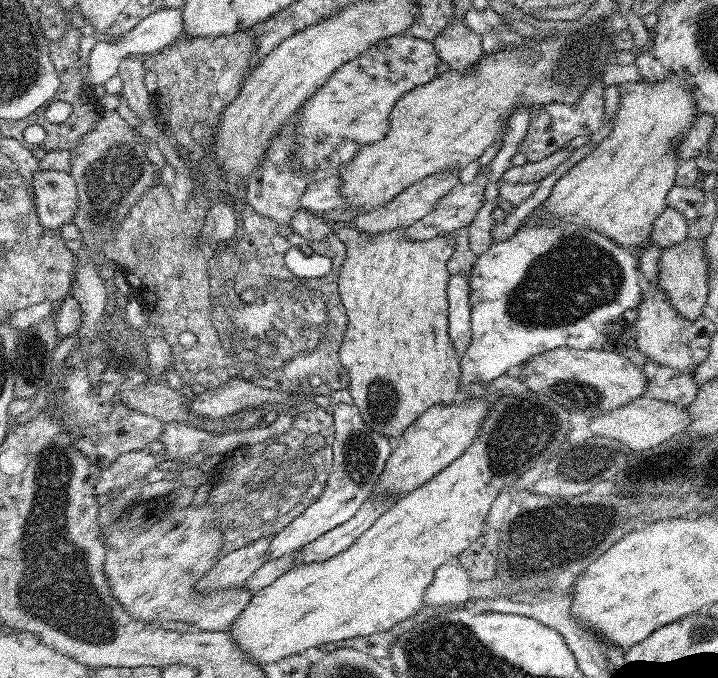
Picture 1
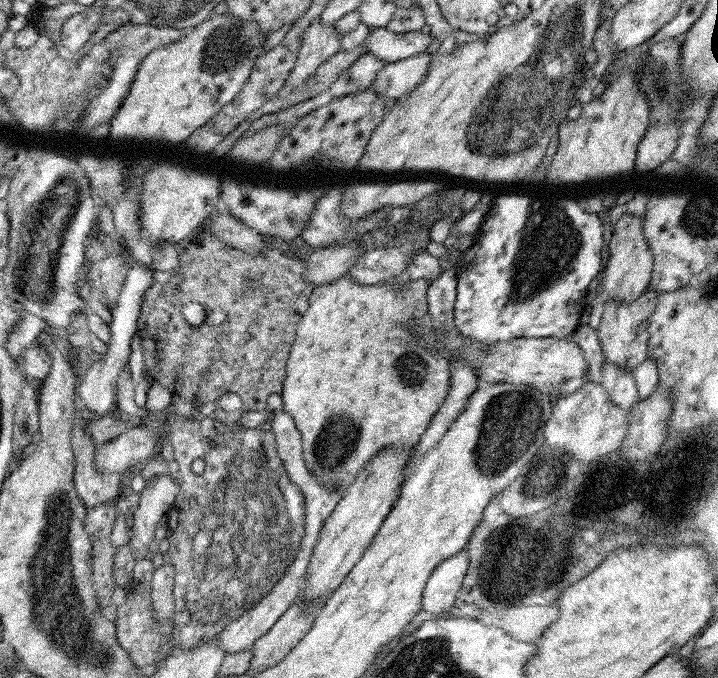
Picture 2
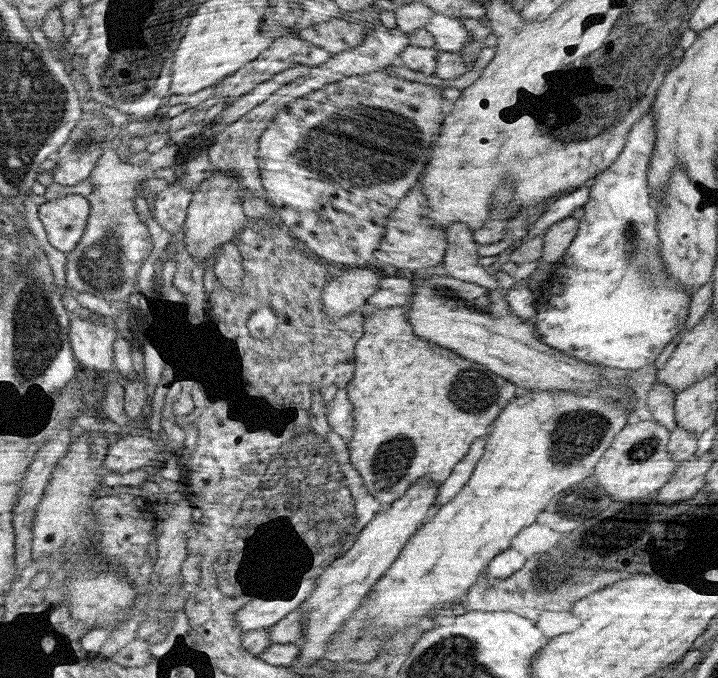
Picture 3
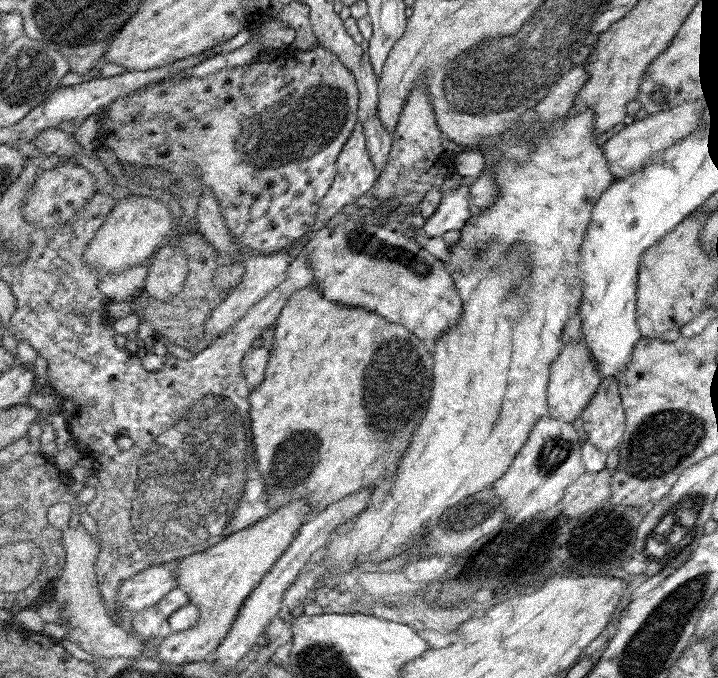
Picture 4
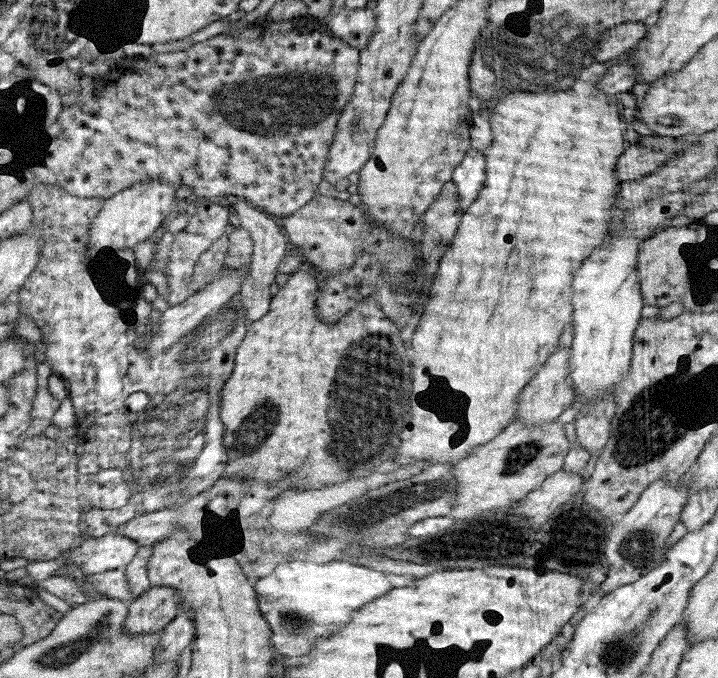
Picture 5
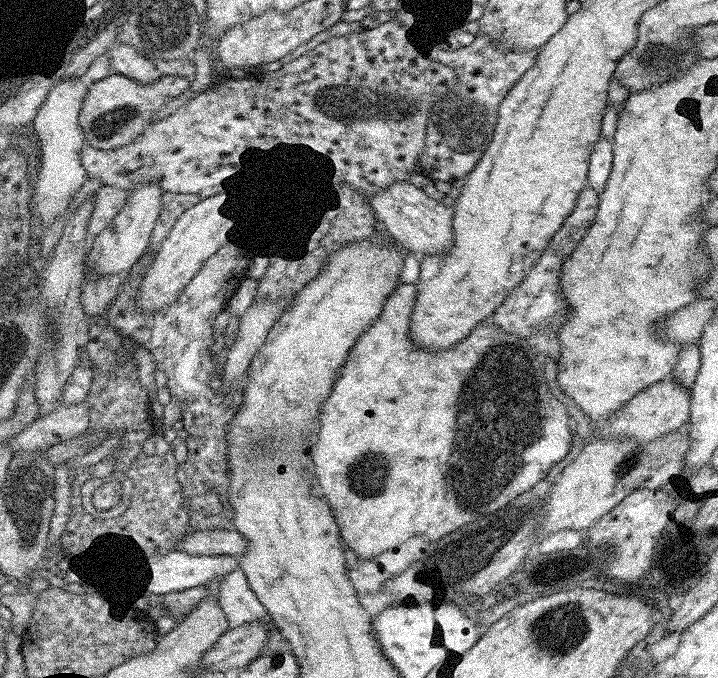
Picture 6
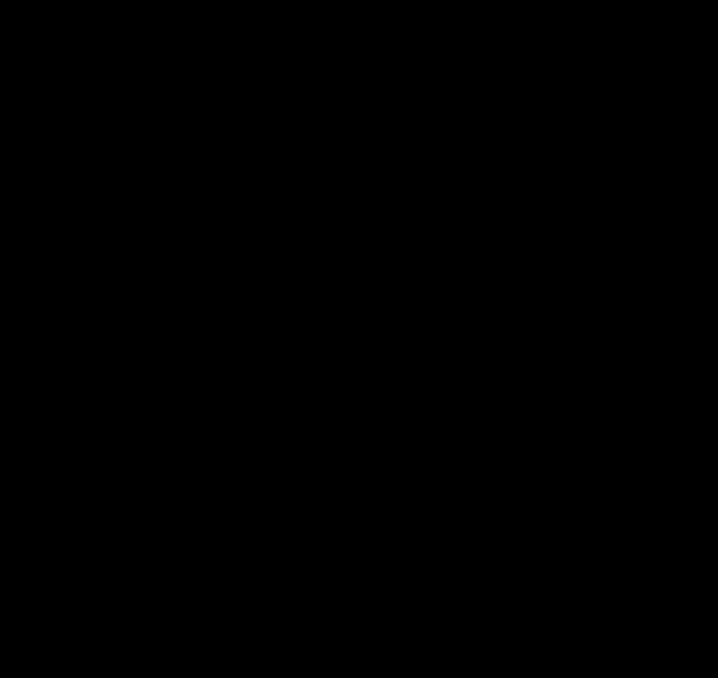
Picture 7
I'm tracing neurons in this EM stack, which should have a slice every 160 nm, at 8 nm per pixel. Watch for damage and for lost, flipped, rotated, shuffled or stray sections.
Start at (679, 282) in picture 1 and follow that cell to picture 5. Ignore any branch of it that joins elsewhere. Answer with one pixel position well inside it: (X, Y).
(545, 399)

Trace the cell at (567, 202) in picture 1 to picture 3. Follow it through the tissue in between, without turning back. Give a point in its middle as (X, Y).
(695, 108)

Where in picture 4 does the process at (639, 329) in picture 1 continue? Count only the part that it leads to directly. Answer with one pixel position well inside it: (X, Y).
(604, 422)

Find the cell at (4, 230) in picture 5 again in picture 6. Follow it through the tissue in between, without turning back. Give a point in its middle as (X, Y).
(110, 203)

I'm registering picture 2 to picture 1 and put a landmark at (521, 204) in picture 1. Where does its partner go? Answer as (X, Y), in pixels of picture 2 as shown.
(491, 212)

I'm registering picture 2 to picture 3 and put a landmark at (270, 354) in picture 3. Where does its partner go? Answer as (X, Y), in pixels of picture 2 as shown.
(216, 348)

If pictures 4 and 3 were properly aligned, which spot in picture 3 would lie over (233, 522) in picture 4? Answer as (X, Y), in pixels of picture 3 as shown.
(333, 552)

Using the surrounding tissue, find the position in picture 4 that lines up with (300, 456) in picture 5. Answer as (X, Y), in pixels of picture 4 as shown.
(330, 513)

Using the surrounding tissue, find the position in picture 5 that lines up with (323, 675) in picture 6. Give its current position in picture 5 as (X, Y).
(206, 647)

